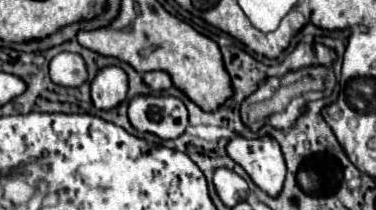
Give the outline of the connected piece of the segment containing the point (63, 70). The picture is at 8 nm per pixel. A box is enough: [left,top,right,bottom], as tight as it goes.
[50,53,86,87]

